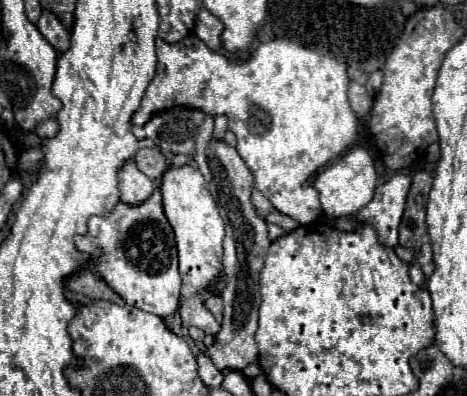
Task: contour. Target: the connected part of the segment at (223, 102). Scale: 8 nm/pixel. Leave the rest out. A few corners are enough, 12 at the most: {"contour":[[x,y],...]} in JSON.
{"contour":[[158,38],[132,124],[226,114],[282,214],[354,144],[346,64],[288,38],[248,56]]}

